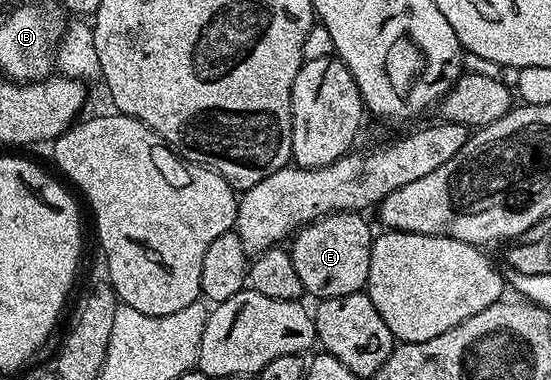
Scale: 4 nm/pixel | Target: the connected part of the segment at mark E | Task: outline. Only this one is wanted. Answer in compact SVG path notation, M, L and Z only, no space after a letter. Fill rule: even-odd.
M361 212L357 213L329 213L311 225L303 225L294 234L290 246L290 254L296 275L300 275L300 283L307 294L311 293L314 299L327 297L339 297L340 295L352 295L363 292L366 288L368 271L370 270L370 247L372 244L372 232L370 225L365 221Z

